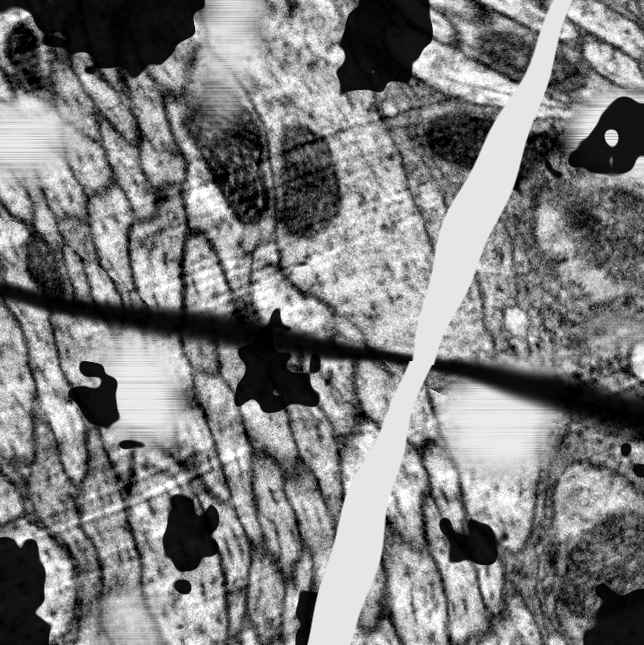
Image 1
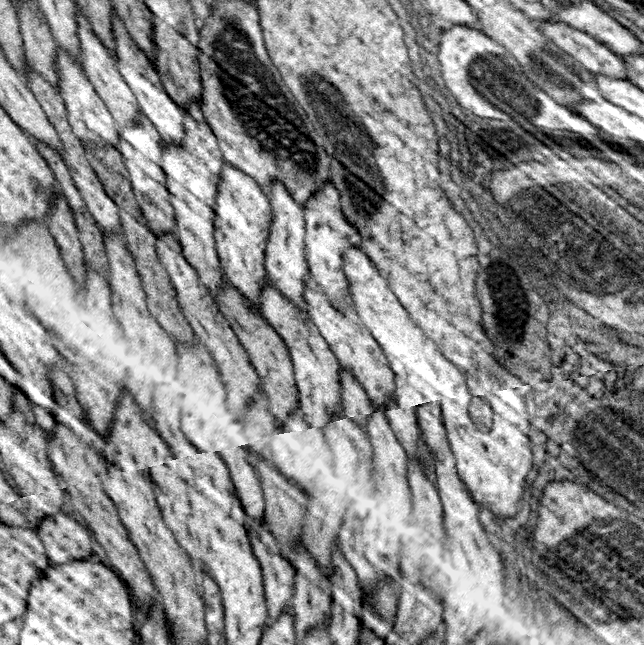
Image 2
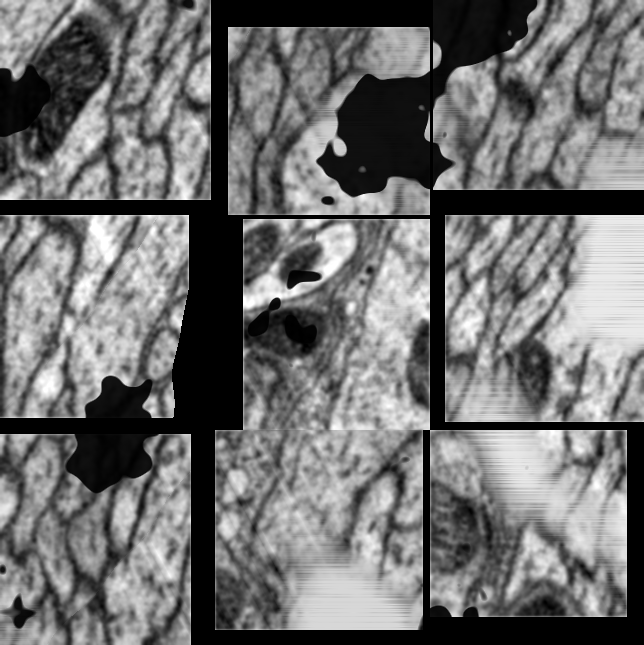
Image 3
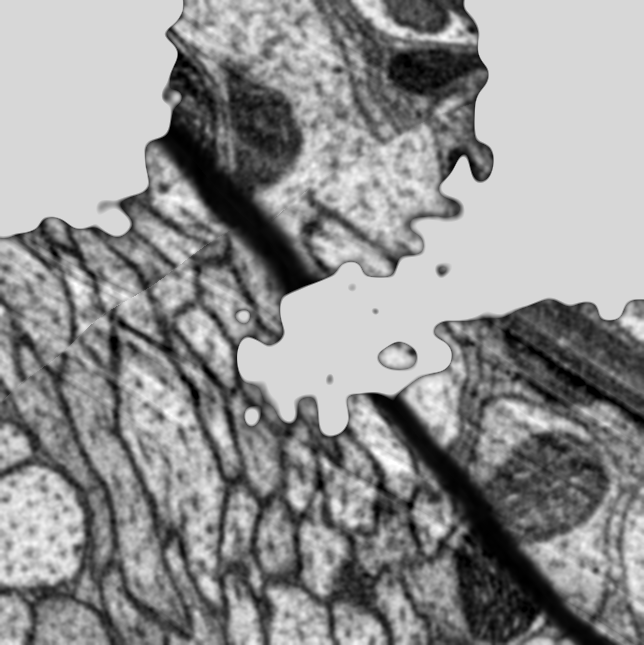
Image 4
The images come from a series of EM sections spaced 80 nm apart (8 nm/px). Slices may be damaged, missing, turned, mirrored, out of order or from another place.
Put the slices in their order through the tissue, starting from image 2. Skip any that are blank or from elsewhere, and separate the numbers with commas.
2, 4, 3, 1

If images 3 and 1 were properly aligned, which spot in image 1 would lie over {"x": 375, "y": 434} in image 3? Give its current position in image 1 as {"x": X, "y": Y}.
{"x": 342, "y": 266}

